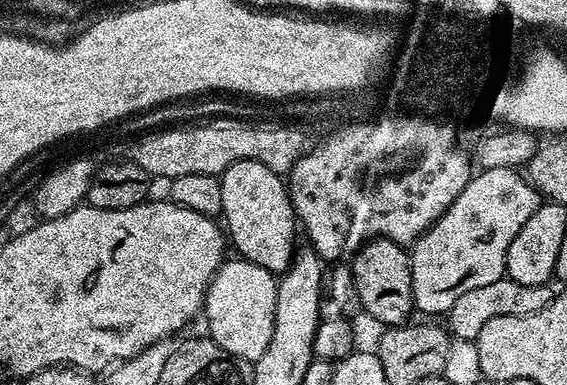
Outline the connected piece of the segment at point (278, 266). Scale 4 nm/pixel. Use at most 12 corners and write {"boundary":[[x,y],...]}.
{"boundary":[[256,159],[223,168],[235,254],[273,273],[298,248],[285,180]]}

